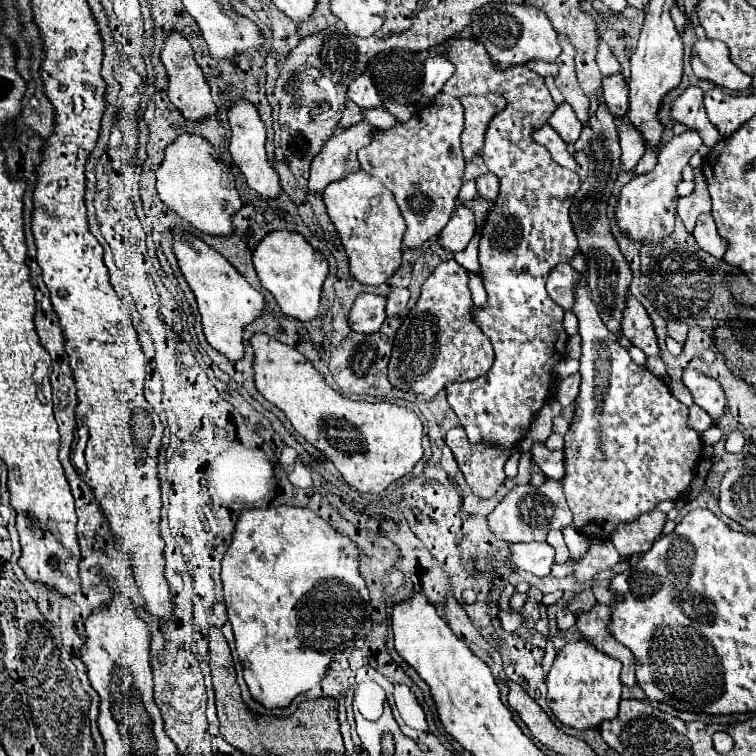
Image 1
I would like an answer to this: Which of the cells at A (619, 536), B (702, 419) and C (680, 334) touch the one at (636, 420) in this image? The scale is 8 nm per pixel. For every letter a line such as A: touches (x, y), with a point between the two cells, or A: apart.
A: touches (630, 521)
B: touches (688, 425)
C: apart

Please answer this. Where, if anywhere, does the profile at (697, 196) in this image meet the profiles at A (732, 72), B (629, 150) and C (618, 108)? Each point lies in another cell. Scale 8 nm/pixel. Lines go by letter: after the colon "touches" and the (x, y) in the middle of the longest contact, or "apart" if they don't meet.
A: apart
B: apart
C: apart

